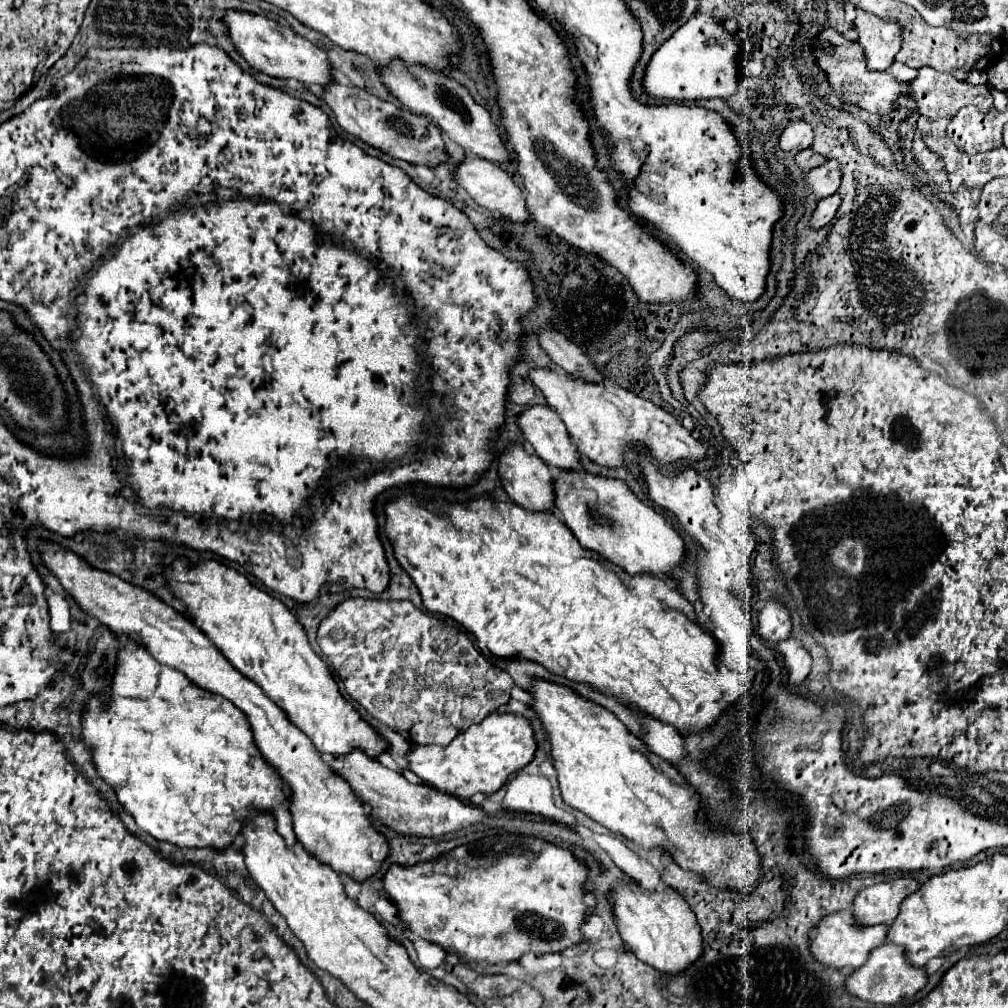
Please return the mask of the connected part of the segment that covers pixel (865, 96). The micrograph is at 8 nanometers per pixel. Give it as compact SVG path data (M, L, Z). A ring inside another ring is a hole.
M824 28L824 32L814 40L814 54L816 54L818 66L828 74L828 82L832 90L838 94L838 98L848 104L860 106L872 114L890 114L894 110L896 100L910 92L908 84L892 78L890 74L868 70L866 54L858 46L858 42L848 42L834 28Z

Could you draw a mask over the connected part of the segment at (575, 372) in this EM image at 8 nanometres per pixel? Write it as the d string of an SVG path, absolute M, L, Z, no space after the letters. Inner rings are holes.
M544 330L540 332L540 344L550 354L552 362L556 362L566 374L592 384L606 382L606 376L600 370L596 370L592 360L576 344L572 344L564 334Z

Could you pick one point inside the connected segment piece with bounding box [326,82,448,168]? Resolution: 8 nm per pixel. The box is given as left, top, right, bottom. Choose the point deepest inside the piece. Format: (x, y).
(404, 135)

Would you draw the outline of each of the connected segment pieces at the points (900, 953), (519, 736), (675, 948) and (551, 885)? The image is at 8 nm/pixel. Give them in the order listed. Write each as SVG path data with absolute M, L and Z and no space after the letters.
M886 942L884 946L876 948L868 962L860 968L854 970L848 978L848 992L852 992L854 996L858 996L860 1000L868 1000L868 1002L876 1002L876 1004L896 1004L902 998L912 998L916 992L920 992L928 982L928 974L926 968L918 968L914 966L904 952L904 946L896 946Z
M492 712L484 722L470 726L464 734L458 734L448 748L440 746L416 746L408 754L410 770L426 784L456 794L460 798L470 798L476 792L486 796L498 792L510 774L528 766L536 752L536 740L530 722L520 714L500 714Z
M626 880L618 882L610 894L614 904L614 918L618 932L628 950L632 950L640 962L652 966L656 972L674 976L684 972L702 956L702 934L692 910L676 890L668 888L664 892L644 890L640 884Z
M498 834L458 846L436 858L436 862L390 866L382 884L390 900L398 906L398 918L406 924L408 932L440 944L448 954L466 962L510 964L518 962L528 952L534 952L536 956L558 954L584 940L582 926L590 916L590 910L584 904L586 880L586 864L568 848L554 846L536 836Z

